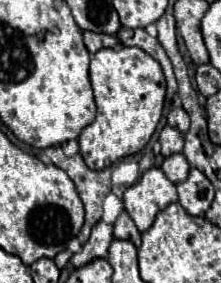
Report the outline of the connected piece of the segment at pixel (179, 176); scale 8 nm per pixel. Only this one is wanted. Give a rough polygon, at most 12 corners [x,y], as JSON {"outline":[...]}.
{"outline":[[184,154],[164,160],[162,172],[174,184],[184,182],[190,170]]}

